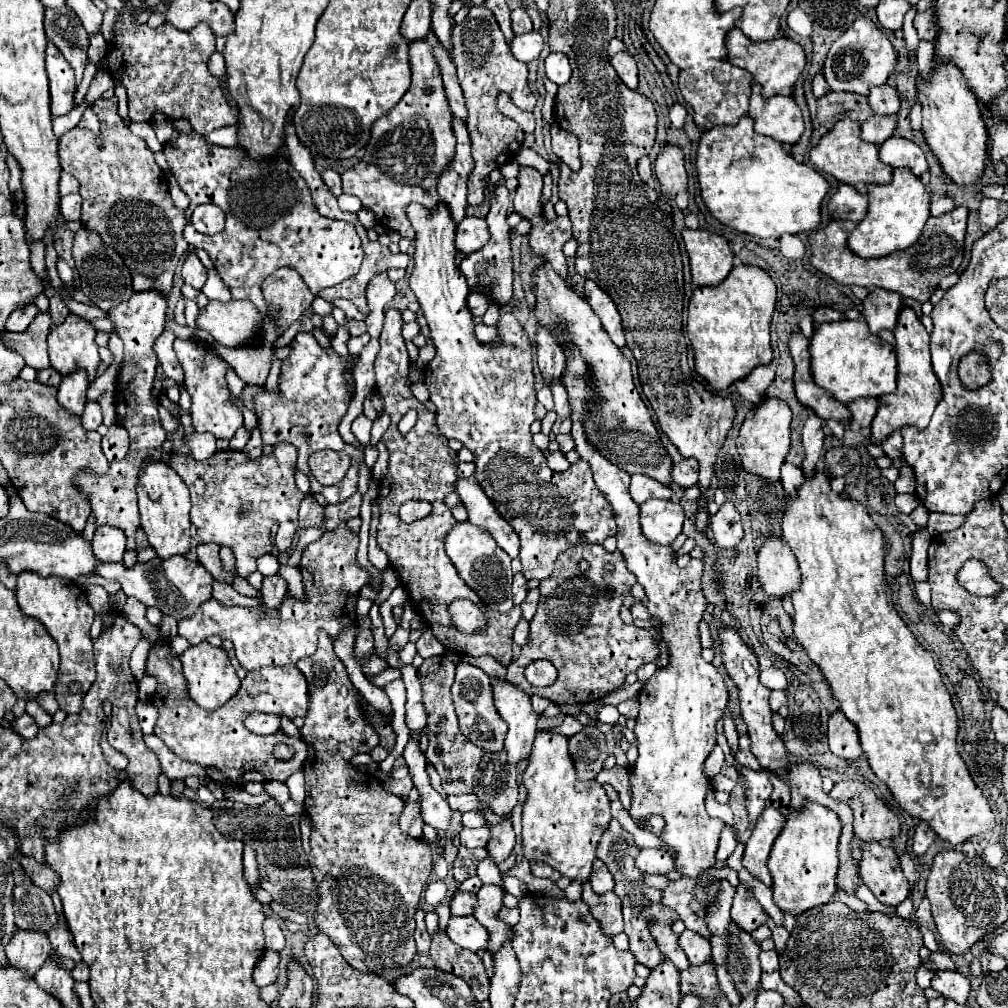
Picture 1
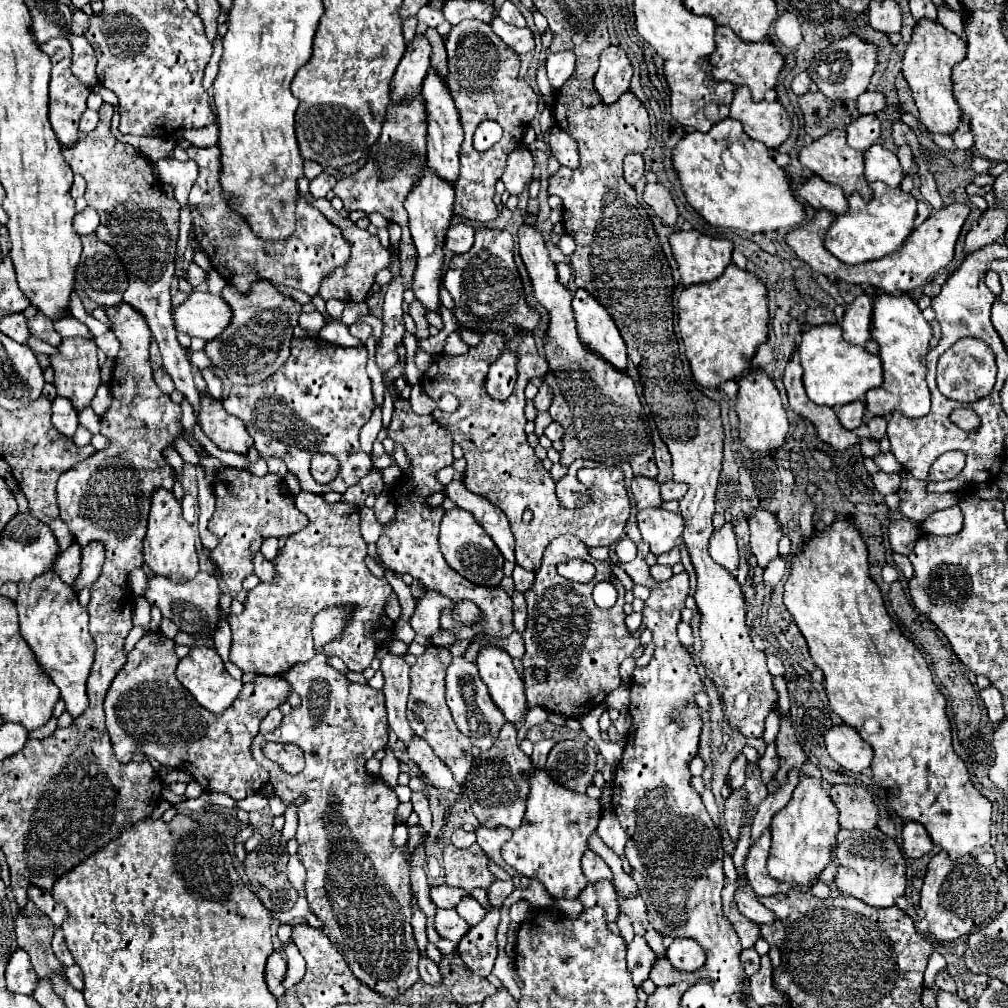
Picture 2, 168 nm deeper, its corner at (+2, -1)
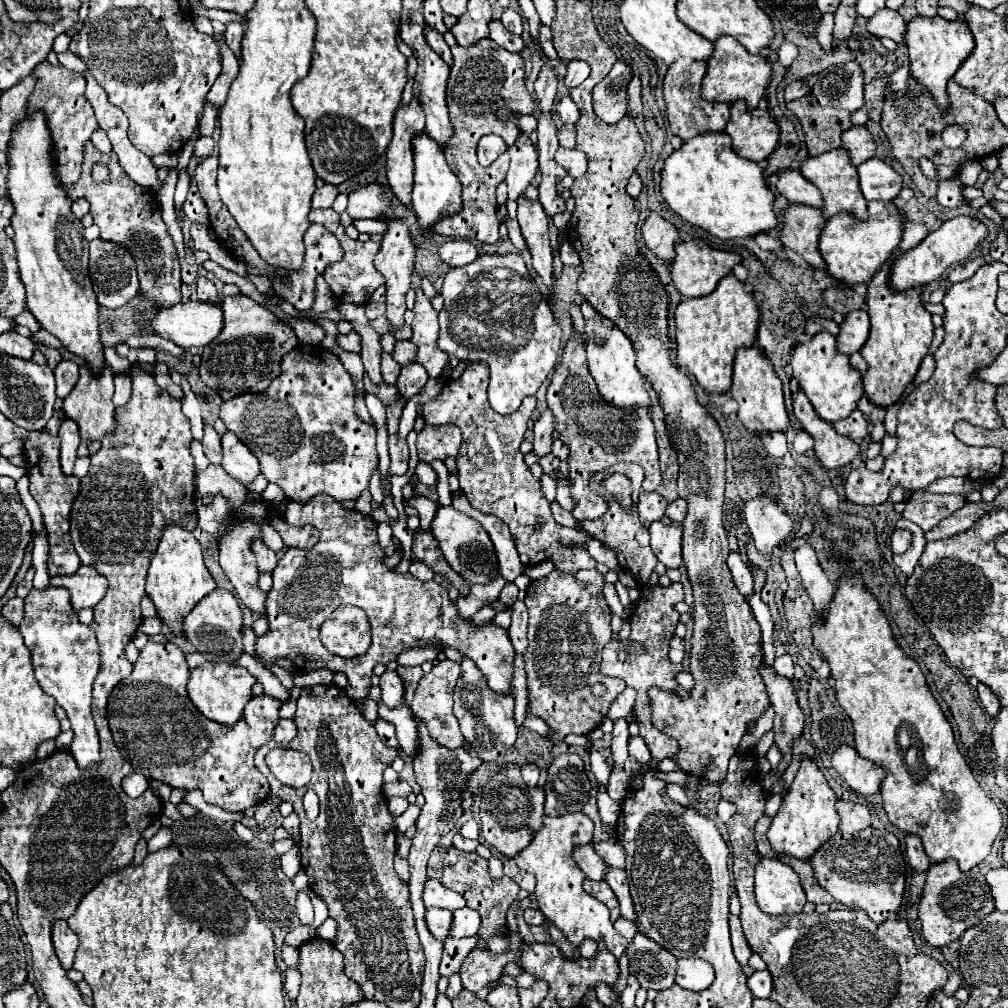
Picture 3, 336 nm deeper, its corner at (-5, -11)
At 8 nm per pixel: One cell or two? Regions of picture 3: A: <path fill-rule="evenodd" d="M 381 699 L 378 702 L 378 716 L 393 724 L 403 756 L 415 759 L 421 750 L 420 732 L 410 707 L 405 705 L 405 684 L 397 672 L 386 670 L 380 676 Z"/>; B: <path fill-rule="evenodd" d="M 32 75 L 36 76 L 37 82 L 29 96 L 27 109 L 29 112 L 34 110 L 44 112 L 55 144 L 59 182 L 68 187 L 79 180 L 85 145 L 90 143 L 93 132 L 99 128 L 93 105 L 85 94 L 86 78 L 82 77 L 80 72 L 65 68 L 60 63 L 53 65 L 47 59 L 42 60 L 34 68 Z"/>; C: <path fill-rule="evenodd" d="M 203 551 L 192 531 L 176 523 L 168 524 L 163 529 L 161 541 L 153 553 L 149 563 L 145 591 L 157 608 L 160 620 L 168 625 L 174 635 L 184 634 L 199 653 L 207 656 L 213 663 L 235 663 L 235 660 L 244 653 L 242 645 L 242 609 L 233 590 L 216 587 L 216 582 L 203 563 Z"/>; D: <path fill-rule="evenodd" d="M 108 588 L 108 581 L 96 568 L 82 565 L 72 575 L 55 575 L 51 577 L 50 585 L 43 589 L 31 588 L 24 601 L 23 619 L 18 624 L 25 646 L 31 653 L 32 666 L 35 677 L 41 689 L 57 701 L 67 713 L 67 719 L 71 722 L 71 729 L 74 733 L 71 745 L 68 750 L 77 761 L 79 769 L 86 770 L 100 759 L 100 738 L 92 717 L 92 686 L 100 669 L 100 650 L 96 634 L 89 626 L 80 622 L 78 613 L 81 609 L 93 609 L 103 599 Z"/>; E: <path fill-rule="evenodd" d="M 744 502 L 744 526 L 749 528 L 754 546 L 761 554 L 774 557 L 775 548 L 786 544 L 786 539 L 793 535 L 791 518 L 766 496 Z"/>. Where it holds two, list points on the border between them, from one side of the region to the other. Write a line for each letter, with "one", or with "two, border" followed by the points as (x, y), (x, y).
A: two, border (380, 701), (389, 708), (404, 705)
B: one
C: two, border (216, 587), (205, 595), (183, 618), (182, 633)
D: two, border (49, 585), (61, 585), (69, 593), (69, 602), (78, 612)
E: one

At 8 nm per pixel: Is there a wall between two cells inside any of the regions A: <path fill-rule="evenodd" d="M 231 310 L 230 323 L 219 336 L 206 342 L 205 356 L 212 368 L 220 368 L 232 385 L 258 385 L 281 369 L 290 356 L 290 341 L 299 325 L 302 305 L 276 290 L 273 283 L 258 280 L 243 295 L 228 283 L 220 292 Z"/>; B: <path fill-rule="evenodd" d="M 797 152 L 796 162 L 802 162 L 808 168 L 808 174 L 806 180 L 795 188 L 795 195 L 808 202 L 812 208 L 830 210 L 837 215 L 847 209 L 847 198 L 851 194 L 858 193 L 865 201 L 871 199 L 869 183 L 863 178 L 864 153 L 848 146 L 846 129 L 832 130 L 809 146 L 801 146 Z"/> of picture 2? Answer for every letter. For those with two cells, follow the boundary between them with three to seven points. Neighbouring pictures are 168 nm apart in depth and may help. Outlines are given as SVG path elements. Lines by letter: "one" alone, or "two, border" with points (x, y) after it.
A: one
B: two, border (808, 173), (815, 173), (824, 180), (834, 183), (841, 189), (846, 198)

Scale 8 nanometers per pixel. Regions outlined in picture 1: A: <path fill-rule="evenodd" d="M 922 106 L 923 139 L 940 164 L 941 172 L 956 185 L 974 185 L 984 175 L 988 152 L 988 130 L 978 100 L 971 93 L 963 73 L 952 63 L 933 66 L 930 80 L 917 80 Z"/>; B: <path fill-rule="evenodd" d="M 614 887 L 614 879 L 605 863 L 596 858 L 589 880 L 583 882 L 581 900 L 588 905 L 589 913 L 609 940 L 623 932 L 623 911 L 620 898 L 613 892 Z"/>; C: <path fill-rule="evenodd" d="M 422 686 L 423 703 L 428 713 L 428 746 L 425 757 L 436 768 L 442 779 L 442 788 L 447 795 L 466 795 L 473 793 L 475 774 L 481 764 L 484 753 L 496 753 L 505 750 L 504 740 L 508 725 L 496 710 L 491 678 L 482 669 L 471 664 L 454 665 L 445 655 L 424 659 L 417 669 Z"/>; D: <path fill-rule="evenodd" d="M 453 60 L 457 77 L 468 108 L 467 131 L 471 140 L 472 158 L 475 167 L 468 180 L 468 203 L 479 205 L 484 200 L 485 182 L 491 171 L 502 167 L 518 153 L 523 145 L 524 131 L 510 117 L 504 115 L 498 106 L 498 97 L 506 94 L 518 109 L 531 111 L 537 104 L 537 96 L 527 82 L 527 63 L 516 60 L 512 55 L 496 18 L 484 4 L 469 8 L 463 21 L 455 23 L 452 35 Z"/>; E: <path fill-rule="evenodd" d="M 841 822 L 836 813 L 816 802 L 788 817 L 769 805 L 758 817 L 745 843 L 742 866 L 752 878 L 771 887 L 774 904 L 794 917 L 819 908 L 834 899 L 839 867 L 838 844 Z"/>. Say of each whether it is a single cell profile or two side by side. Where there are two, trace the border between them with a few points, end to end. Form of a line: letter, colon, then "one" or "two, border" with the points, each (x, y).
A: one
B: two, border (589, 880), (588, 884), (598, 894), (603, 894), (608, 890), (612, 891)
C: two, border (457, 666), (454, 670), (450, 694), (458, 727), (483, 753)
D: one
E: two, border (787, 817), (785, 824), (773, 841), (766, 859), (767, 869), (772, 879), (771, 886)

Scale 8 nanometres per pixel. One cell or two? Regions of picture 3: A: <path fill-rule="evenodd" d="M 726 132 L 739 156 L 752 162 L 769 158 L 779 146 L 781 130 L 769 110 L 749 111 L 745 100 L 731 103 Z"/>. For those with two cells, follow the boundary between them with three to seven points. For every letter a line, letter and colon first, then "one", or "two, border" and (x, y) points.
A: one

